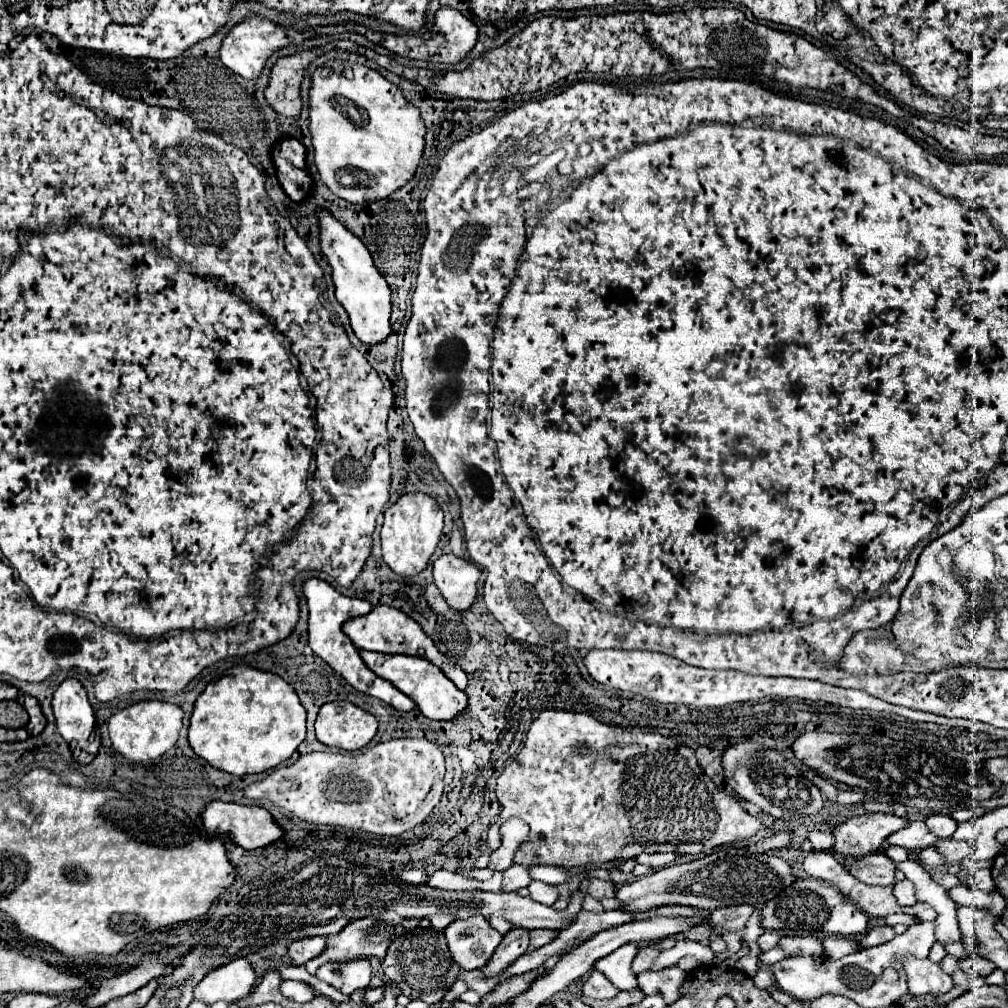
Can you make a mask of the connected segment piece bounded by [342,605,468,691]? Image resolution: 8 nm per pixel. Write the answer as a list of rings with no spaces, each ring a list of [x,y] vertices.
[[[376,605],[372,607],[372,611],[368,615],[362,617],[354,617],[350,621],[344,623],[344,633],[350,637],[350,641],[358,647],[358,649],[366,649],[366,651],[378,651],[378,653],[402,653],[402,655],[416,655],[422,659],[432,661],[436,667],[440,667],[444,671],[444,675],[458,687],[458,689],[466,689],[468,685],[468,675],[448,657],[444,657],[434,641],[430,637],[426,637],[426,633],[422,631],[422,627],[418,623],[414,623],[410,617],[406,617],[402,611],[398,609],[390,609],[388,605]]]

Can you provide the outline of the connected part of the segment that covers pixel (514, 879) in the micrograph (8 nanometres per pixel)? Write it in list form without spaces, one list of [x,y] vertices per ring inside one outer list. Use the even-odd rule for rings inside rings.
[[[512,865],[504,871],[504,879],[502,879],[502,891],[518,891],[520,887],[528,887],[530,885],[530,875],[526,867],[520,865]]]

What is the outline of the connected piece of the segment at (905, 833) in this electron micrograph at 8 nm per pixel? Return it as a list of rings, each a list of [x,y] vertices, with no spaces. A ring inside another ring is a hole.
[[[910,821],[904,829],[900,829],[888,837],[890,845],[900,845],[908,851],[914,851],[914,849],[920,851],[926,847],[934,847],[936,841],[938,841],[938,837],[928,831],[924,821]]]

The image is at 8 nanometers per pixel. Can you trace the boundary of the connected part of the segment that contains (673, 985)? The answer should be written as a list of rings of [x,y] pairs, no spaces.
[[[674,965],[662,971],[644,971],[638,975],[638,983],[646,995],[662,995],[666,1003],[674,1003],[682,997],[680,985],[684,977],[686,973]]]

